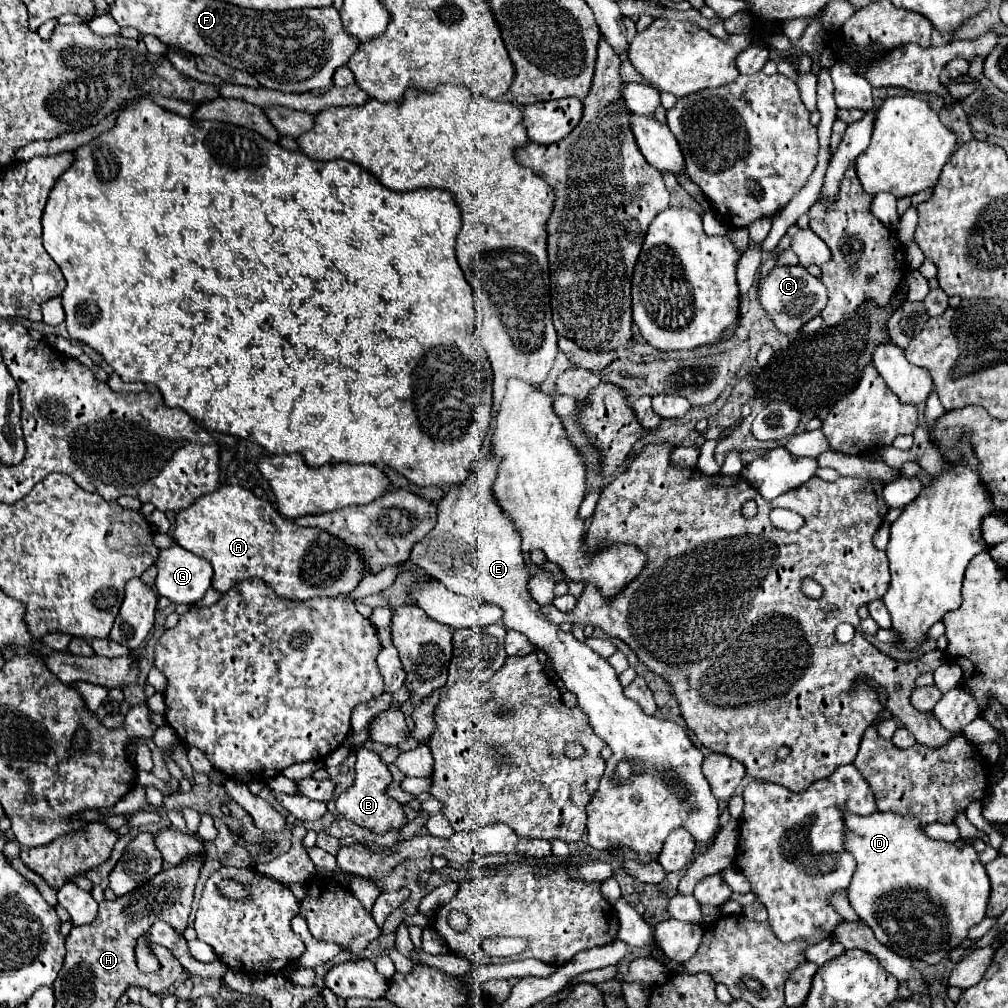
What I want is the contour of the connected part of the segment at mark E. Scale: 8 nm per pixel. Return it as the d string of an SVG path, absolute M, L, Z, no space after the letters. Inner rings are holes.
M493 428L485 434L481 456L471 464L469 478L451 486L443 500L439 500L437 526L425 540L413 546L409 562L457 594L467 594L501 606L505 610L505 628L523 632L539 650L551 656L565 688L577 694L579 706L589 716L593 732L613 750L599 788L585 808L587 836L593 848L627 848L639 856L659 854L669 832L675 828L685 828L697 844L709 844L717 836L721 824L717 798L701 772L701 750L693 746L679 724L647 716L633 700L625 698L619 678L609 662L583 642L577 642L569 632L553 626L529 596L529 574L519 548L521 536L517 534L513 518L509 518L493 496L493 484L503 458L489 450L491 430ZM623 760L633 766L633 776L615 784L613 774L617 764Z

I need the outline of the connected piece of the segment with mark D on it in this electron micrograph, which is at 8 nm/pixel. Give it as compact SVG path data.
M875 812L871 816L855 816L855 814L847 814L845 816L845 824L847 824L847 842L845 842L845 848L855 856L857 860L857 870L853 874L853 880L851 880L851 886L849 886L849 902L853 906L853 910L857 912L857 916L873 930L873 934L879 938L881 944L889 946L893 952L909 958L909 960L923 960L927 964L937 964L941 962L943 958L949 956L949 952L957 946L961 946L965 940L967 940L967 932L971 926L979 924L985 916L987 916L987 902L989 902L989 894L991 894L991 884L989 884L989 878L987 878L987 872L985 872L985 866L979 862L977 858L977 850L973 848L973 844L969 840L955 840L955 842L945 842L945 840L933 840L933 838L927 838L923 834L923 828L921 824L915 820L915 818L909 818L909 816L897 816L897 814L883 814L883 812Z

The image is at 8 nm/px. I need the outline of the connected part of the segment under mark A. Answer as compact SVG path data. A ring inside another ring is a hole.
M221 486L213 494L201 496L189 508L177 512L175 518L175 540L185 550L205 558L213 566L213 588L219 592L231 590L237 582L245 578L261 578L265 580L277 596L291 600L309 600L317 596L329 598L347 598L359 582L365 578L367 562L365 556L349 546L347 542L331 536L321 528L301 528L291 520L283 518L269 500L257 498L251 490L241 486Z

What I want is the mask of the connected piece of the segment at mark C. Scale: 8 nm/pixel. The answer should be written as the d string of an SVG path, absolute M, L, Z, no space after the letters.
M777 266L759 284L759 302L763 310L773 318L775 328L781 334L799 334L801 328L813 320L827 304L827 290L823 282L811 276L803 266Z

